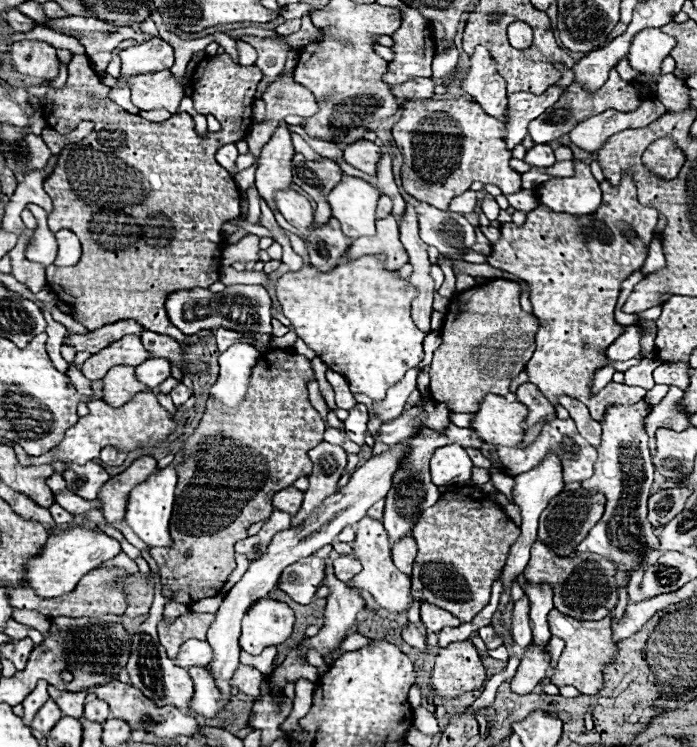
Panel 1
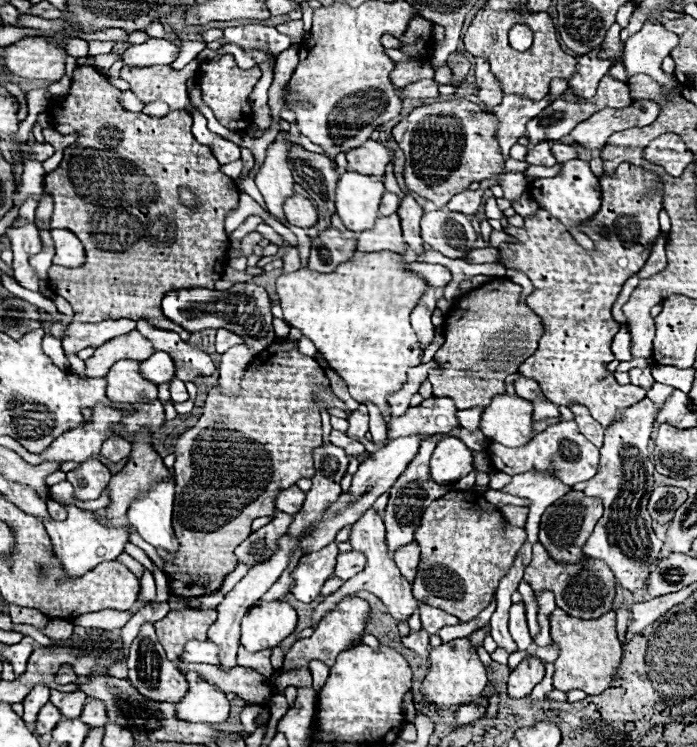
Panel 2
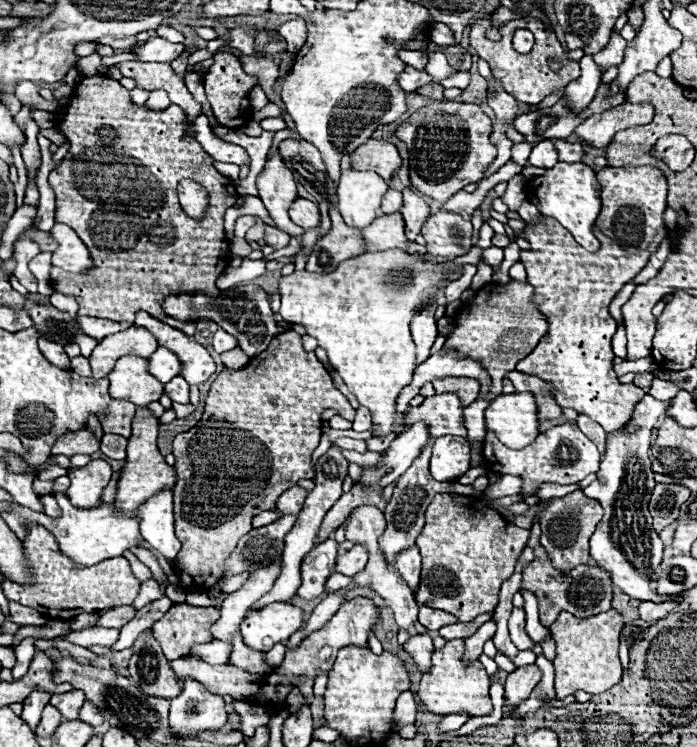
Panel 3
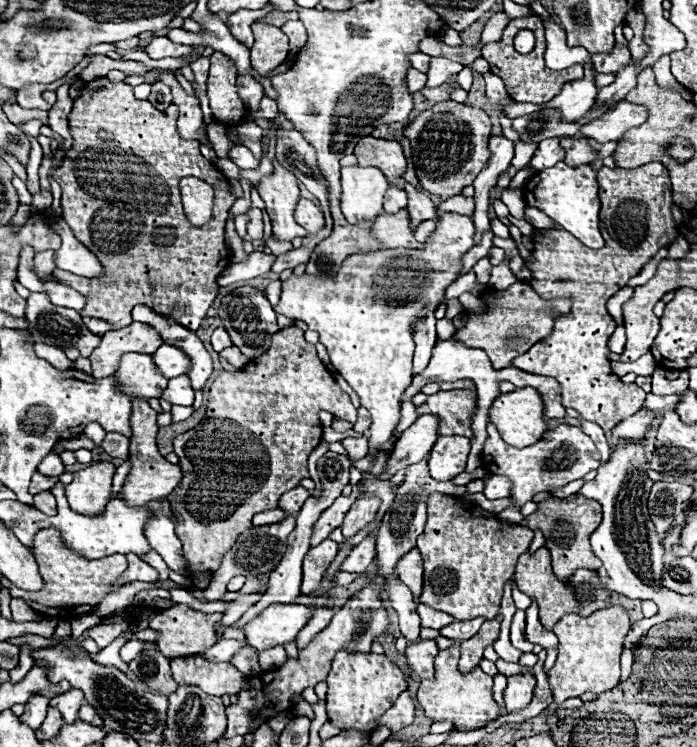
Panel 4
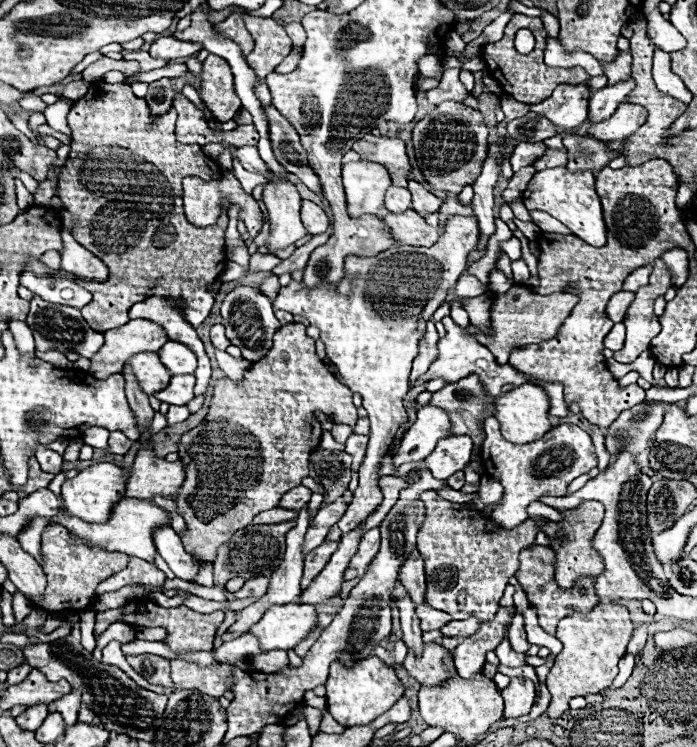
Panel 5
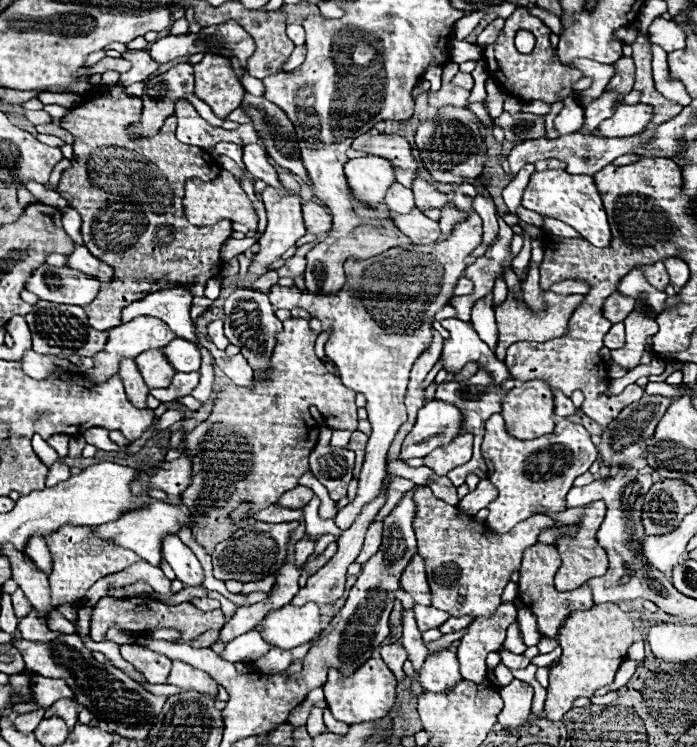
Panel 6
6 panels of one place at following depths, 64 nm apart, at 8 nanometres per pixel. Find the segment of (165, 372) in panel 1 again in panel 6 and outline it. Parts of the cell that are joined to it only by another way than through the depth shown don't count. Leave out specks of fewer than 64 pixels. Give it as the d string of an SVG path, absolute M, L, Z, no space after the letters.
M176 338L168 346L164 346L164 352L170 364L176 368L176 372L196 372L200 368L202 356L200 356L198 344L190 340Z

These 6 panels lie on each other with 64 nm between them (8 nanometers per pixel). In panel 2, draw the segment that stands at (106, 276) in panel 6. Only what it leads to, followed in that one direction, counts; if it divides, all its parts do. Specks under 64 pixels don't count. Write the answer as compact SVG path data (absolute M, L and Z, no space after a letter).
M56 228L56 230L52 230L52 240L54 240L54 246L56 246L56 256L54 256L52 262L56 266L78 268L86 262L84 246L74 236L74 232L64 230L64 228Z

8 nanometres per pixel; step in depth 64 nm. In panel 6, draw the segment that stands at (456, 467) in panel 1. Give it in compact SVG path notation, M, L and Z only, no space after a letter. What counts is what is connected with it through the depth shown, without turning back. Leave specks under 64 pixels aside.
M470 432L456 436L450 444L436 448L430 452L430 456L424 458L424 464L432 468L438 476L446 476L452 468L468 464L472 458L472 440L474 436Z

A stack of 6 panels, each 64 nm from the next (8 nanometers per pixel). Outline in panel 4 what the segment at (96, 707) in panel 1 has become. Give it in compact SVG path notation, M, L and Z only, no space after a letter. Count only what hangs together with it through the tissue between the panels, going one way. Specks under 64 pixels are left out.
M82 704L82 708L80 708L80 720L88 722L92 726L102 726L102 718L96 714L94 708L90 708L90 704Z

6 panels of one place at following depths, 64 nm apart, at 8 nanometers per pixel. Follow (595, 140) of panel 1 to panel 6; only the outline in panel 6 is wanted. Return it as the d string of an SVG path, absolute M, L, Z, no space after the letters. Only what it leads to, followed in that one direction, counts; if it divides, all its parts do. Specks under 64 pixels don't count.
M620 104L614 110L614 116L610 120L604 120L598 126L598 134L606 138L624 138L634 136L646 128L652 120L652 108L650 104Z

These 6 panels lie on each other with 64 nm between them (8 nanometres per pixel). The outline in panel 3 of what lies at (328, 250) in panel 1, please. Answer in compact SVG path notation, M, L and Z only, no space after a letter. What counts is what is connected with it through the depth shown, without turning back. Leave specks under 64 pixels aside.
M336 204L330 206L330 216L332 216L332 230L314 244L312 254L308 256L306 262L308 272L318 272L318 274L334 272L340 262L368 250L362 230L346 226Z

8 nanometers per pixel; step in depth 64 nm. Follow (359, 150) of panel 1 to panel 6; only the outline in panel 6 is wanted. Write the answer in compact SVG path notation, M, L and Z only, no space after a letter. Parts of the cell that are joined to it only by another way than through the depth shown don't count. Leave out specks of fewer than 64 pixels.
M362 134L352 142L354 150L366 150L368 154L374 156L382 156L388 158L394 164L394 172L396 172L396 180L404 186L410 188L410 184L414 182L416 174L418 174L418 162L412 156L410 150L410 142L404 136L370 136L370 134Z

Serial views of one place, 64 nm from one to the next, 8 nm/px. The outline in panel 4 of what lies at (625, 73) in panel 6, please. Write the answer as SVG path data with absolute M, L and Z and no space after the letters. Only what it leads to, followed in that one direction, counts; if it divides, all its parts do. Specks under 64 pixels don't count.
M616 44L614 50L608 52L608 54L594 54L592 56L596 72L602 72L602 74L616 74L616 72L620 72L630 60L632 60L632 56L630 56L628 48L620 46L620 44Z

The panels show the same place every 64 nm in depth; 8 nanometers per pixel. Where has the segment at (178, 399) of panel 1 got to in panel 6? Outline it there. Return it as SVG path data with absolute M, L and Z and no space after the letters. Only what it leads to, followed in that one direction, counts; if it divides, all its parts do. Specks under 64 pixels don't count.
M178 372L168 388L150 388L150 394L160 402L172 402L190 394L194 386L198 386L198 382L200 382L200 372L182 372L182 374Z

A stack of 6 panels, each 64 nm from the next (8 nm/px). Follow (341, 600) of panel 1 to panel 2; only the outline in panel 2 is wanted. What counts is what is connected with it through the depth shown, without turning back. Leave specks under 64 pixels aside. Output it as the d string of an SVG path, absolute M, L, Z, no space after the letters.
M344 598L338 608L334 608L332 612L328 612L324 616L324 620L318 624L318 628L314 630L314 634L310 638L302 638L298 640L288 652L286 652L286 658L284 658L284 666L282 670L276 670L274 676L282 674L282 672L288 672L288 670L298 670L298 668L308 668L308 664L312 660L320 660L324 662L326 666L334 666L334 660L338 656L338 652L346 650L348 646L352 644L358 644L362 640L362 634L364 634L364 628L366 628L366 622L368 622L368 614L370 612L370 606L366 600L362 598Z

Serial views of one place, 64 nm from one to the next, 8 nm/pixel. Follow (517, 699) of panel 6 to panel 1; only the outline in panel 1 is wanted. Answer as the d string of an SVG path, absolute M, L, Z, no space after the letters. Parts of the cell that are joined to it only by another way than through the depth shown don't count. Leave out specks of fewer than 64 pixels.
M530 644L530 648L526 648L520 660L516 674L510 678L512 692L520 696L530 694L546 678L548 668L550 668L550 658L544 652L544 646Z

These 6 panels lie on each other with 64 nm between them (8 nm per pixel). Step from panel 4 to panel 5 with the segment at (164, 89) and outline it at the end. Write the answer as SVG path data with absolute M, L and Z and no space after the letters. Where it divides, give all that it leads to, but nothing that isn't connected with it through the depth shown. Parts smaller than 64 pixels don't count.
M186 70L182 76L176 78L160 78L152 84L148 84L148 92L144 100L148 102L152 116L164 116L172 108L172 100L176 94L182 92L184 84L194 84L194 74Z

